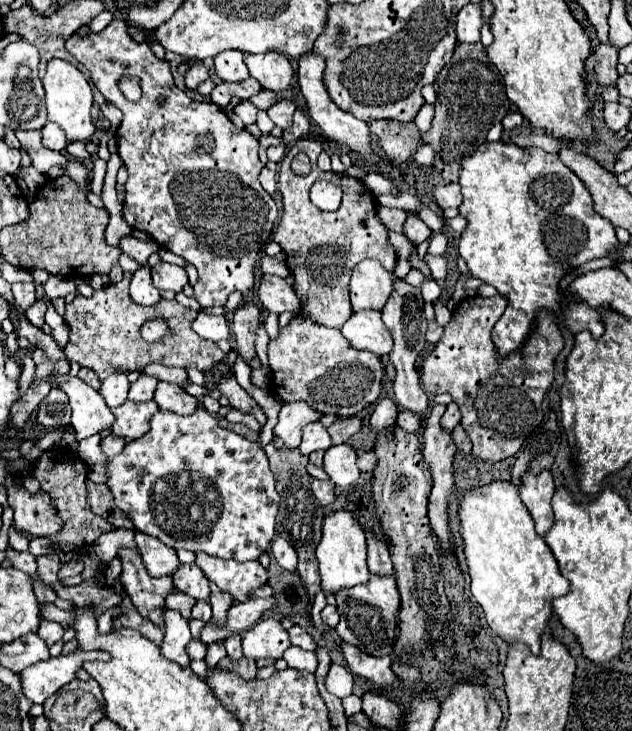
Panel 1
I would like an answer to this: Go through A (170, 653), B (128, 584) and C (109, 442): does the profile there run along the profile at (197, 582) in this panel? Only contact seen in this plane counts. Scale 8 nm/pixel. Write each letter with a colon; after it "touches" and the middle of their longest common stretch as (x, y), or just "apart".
A: apart
B: touches (172, 582)
C: apart

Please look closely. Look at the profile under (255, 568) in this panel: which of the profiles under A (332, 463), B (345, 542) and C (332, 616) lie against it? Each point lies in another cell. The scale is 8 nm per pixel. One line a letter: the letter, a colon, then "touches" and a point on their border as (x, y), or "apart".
A: apart
B: apart
C: apart

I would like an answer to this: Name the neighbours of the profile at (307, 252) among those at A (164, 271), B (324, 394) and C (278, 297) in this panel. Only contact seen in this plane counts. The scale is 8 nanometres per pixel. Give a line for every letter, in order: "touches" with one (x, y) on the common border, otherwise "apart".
A: apart
B: touches (318, 322)
C: touches (299, 298)

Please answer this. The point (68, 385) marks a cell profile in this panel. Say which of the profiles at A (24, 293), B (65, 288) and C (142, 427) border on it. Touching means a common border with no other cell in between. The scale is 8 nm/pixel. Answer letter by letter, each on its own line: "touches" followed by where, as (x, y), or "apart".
A: apart
B: apart
C: touches (114, 418)

